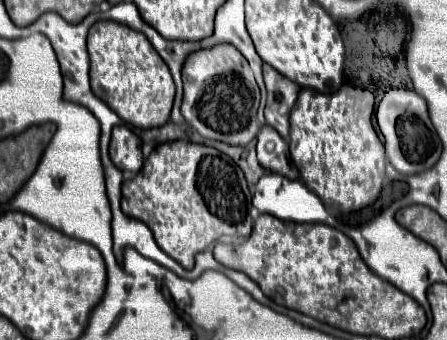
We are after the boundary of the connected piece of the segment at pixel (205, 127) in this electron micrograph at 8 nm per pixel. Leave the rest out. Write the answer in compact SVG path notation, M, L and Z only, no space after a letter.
M214 45L188 55L184 69L184 101L182 115L192 129L202 137L222 141L228 145L248 145L260 131L256 111L260 103L260 91L248 61L234 49L234 45Z

